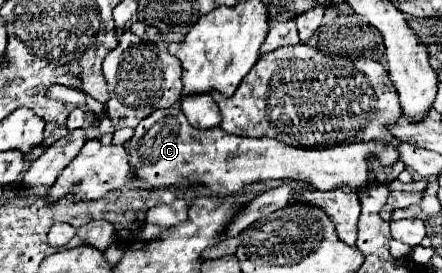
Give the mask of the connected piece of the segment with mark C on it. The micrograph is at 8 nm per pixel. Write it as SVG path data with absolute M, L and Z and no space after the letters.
M157 109L135 127L135 135L127 143L129 163L133 165L135 179L145 181L147 189L169 189L179 179L191 177L195 183L211 189L213 195L233 195L243 185L272 179L307 181L319 191L333 191L349 187L361 191L369 183L369 159L391 167L399 161L397 145L391 143L351 143L327 149L301 149L285 145L269 137L239 137L229 135L221 127L195 129L187 123L181 109Z

